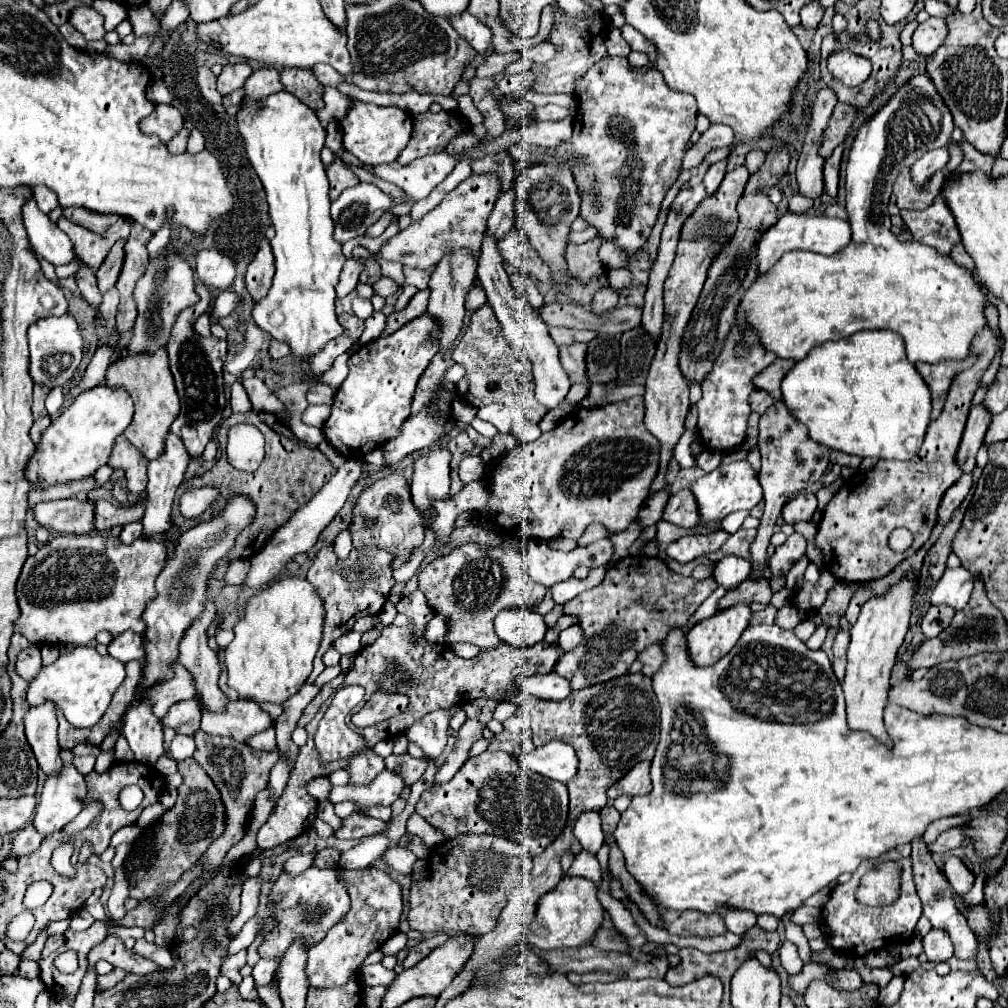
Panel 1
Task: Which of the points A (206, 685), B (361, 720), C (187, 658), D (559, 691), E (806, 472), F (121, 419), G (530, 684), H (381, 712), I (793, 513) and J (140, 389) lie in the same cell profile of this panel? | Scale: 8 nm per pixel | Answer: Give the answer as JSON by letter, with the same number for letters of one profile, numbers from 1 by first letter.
{"A":1,"B":2,"C":1,"D":3,"E":4,"F":5,"G":3,"H":2,"I":6,"J":7}

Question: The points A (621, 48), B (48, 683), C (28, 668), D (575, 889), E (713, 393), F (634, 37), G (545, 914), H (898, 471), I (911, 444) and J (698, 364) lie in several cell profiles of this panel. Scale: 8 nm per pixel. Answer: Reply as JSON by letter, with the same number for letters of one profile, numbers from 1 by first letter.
{"A":1,"B":2,"C":3,"D":4,"E":5,"F":6,"G":4,"H":7,"I":8,"J":9}

